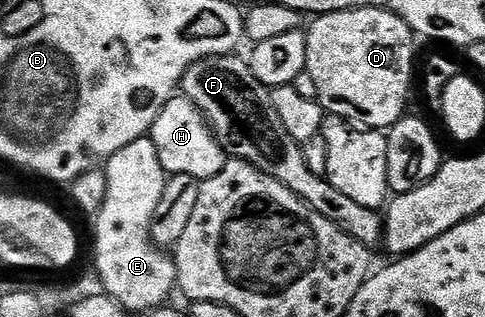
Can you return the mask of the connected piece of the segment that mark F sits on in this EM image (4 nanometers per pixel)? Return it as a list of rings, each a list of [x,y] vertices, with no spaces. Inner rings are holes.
[[[239,55],[225,57],[206,57],[190,65],[181,82],[182,96],[187,97],[201,111],[201,115],[211,124],[213,135],[221,143],[228,158],[244,161],[257,171],[277,179],[293,195],[300,197],[317,215],[325,215],[329,223],[341,227],[345,235],[357,239],[366,249],[374,250],[383,245],[384,214],[378,209],[361,207],[349,195],[337,191],[326,177],[313,175],[305,167],[305,155],[300,142],[285,131],[277,110],[273,107],[271,90],[261,84],[253,75],[250,64]]]

